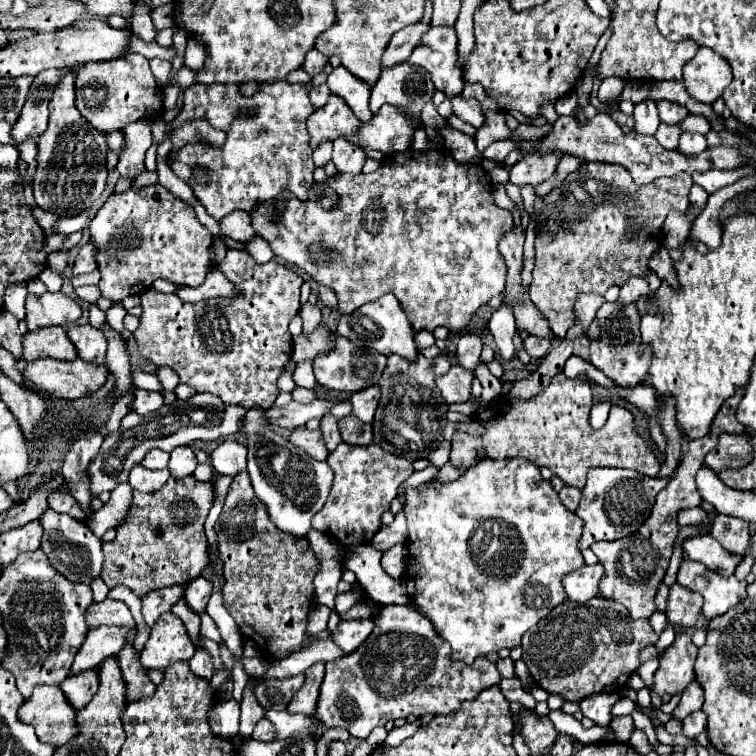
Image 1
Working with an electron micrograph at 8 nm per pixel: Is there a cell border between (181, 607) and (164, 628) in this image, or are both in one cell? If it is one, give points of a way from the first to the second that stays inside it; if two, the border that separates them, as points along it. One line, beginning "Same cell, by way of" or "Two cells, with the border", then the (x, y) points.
Two cells, with the border (171, 611), (177, 617), (179, 617), (181, 621), (183, 621), (185, 627), (187, 628), (189, 637), (192, 639), (192, 642), (195, 644), (196, 648)

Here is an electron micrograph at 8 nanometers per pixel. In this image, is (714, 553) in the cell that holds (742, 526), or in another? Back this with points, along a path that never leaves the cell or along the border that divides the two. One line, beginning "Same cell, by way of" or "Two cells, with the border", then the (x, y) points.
Two cells, with the border (708, 533), (711, 534), (711, 537), (714, 537), (723, 546), (723, 549), (725, 549), (725, 551), (728, 551), (730, 554), (733, 555), (743, 557)

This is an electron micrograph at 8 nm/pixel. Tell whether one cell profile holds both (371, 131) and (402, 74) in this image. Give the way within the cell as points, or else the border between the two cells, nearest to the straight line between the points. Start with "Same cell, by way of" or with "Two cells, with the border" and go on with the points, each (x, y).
Two cells, with the border (374, 114), (378, 113), (384, 104), (394, 105), (404, 110), (406, 118), (410, 120), (410, 124), (415, 129)

